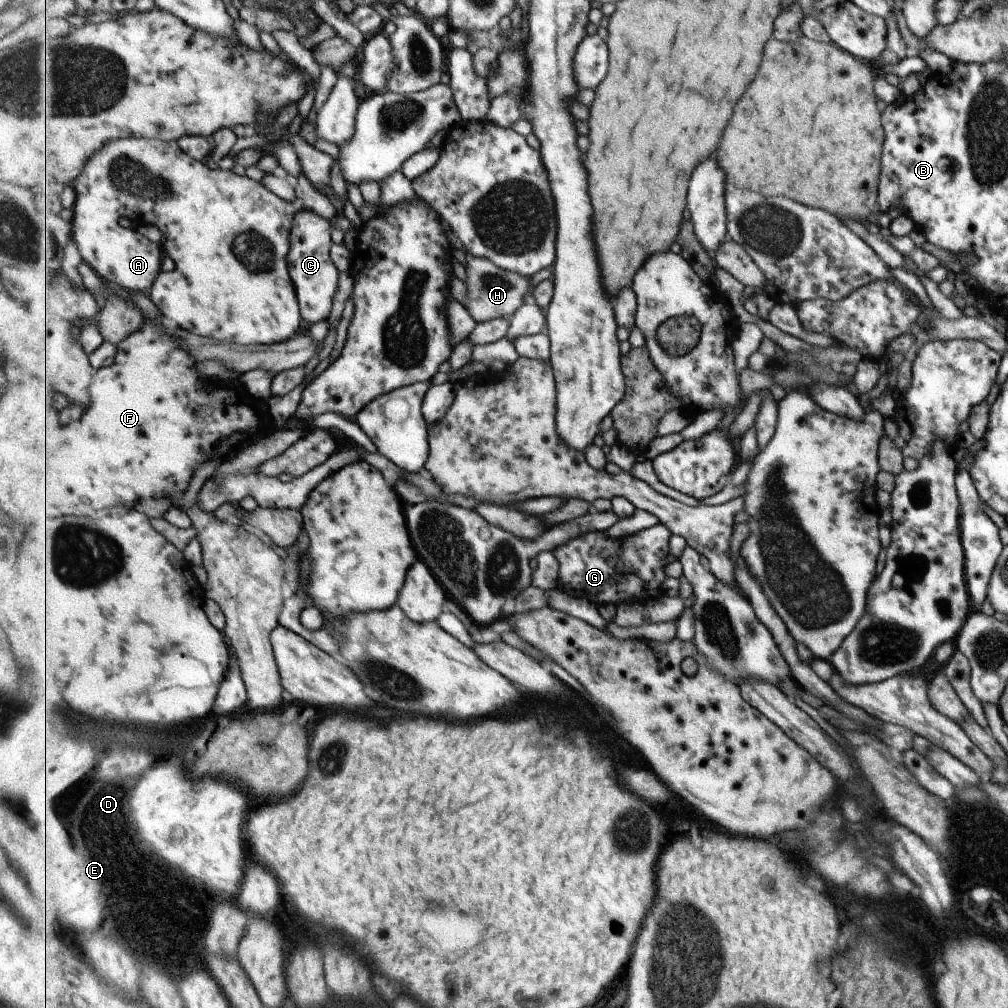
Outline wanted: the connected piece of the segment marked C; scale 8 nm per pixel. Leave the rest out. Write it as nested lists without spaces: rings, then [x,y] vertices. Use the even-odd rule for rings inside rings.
[[[302,211],[291,232],[290,276],[298,292],[300,308],[306,326],[327,320],[333,310],[335,294],[339,292],[339,270],[331,260],[331,224],[321,216]]]

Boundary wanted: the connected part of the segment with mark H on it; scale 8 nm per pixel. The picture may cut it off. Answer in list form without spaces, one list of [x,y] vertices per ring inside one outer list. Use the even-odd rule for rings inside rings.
[[[484,257],[475,258],[475,260],[469,262],[467,281],[463,282],[467,286],[465,308],[477,323],[502,317],[511,318],[527,302],[523,301],[523,294],[525,294],[525,290],[529,286],[529,277],[523,277],[518,273],[501,269]]]

